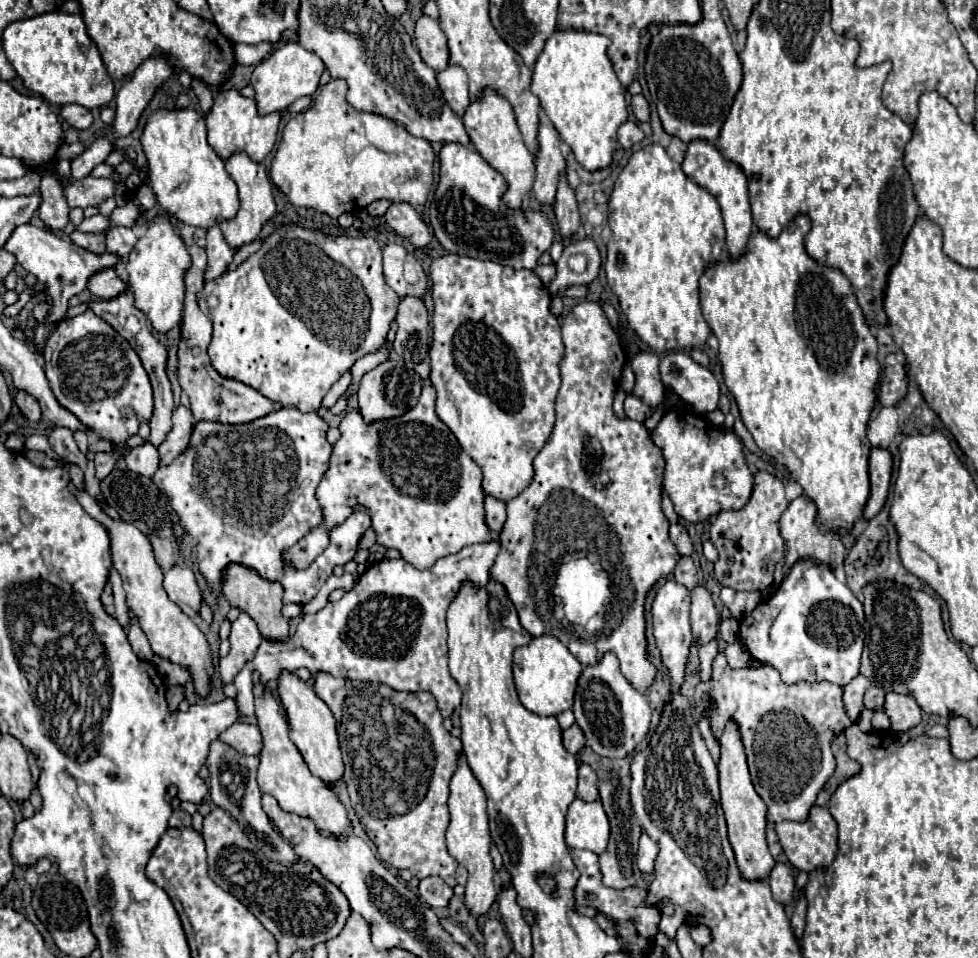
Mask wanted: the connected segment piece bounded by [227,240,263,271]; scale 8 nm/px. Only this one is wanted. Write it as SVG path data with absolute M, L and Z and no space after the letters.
M255 240L254 242L244 245L238 249L234 255L232 263L229 265L228 270L234 270L242 261L245 261L250 255L254 254L263 244L263 240Z

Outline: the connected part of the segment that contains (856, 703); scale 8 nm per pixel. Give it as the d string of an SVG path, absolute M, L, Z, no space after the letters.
M864 675L854 677L848 685L844 685L844 709L848 713L848 717L856 723L860 713L864 711L864 703L862 697L866 693L866 689L870 687L870 681Z

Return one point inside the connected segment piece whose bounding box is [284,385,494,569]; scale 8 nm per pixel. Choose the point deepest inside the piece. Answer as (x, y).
(424, 494)

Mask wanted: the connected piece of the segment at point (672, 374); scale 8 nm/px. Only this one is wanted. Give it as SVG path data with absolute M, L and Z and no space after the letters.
M682 351L668 353L660 361L660 377L668 391L694 405L696 411L710 413L718 409L720 385L716 377L706 367L694 363L690 355Z

